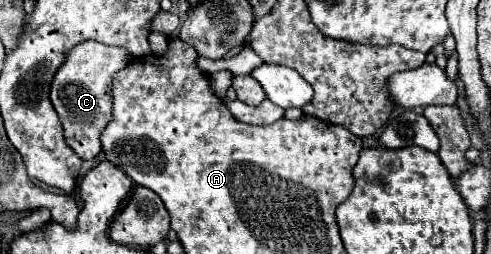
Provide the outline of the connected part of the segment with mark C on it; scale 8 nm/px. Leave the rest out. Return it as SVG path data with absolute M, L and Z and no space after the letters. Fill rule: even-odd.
M93 39L65 51L63 67L59 67L55 81L51 81L49 99L61 119L67 145L83 161L95 159L103 151L99 135L111 121L111 79L121 67L127 67L131 59L133 55L125 47L109 47Z

